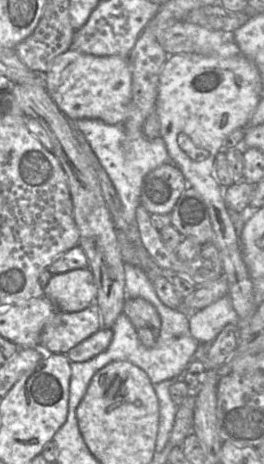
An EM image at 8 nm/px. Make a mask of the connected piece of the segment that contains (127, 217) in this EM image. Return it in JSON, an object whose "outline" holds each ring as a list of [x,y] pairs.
{"outline":[[[79,119],[76,120],[76,123],[111,179],[121,201],[122,217],[116,221],[115,229],[122,259],[125,264],[140,267],[135,246],[141,245],[142,240],[138,229],[136,210],[141,204],[141,187],[145,176],[163,164],[173,164],[166,144],[162,137],[149,140],[144,135],[129,140],[123,125],[109,125],[97,119]]]}

